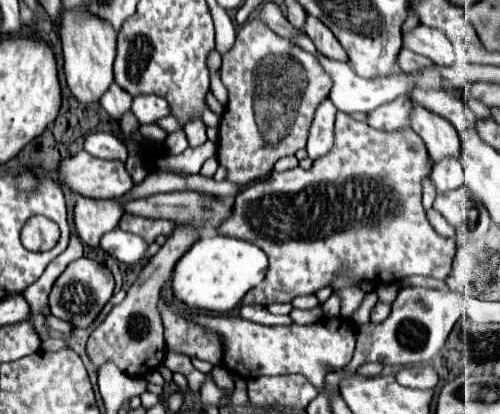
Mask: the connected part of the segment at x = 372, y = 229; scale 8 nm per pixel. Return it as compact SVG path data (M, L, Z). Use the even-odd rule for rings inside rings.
M338 113L338 117L336 117L336 143L328 155L316 159L312 169L308 169L308 171L304 171L302 167L294 167L294 169L284 171L284 173L274 171L266 179L256 181L250 189L240 191L236 195L236 203L234 203L236 209L232 213L232 221L224 221L224 225L220 225L218 233L224 233L228 237L236 237L236 239L244 239L244 241L252 241L254 245L264 249L264 253L270 259L268 277L264 277L264 281L260 285L256 285L256 289L252 289L252 293L244 295L242 305L254 305L256 303L256 305L268 307L272 303L292 303L292 299L298 295L312 295L318 289L328 287L330 281L338 273L346 273L348 277L356 277L356 279L380 281L380 283L400 281L400 279L410 277L410 275L426 275L426 277L434 277L434 279L446 279L448 273L452 271L452 259L456 255L456 241L440 237L430 227L430 223L426 219L426 211L422 207L422 179L428 177L430 173L432 173L432 161L428 157L428 151L426 151L424 143L420 141L420 137L412 129L402 129L400 133L386 133L386 131L372 129L368 123L360 123L346 113Z

